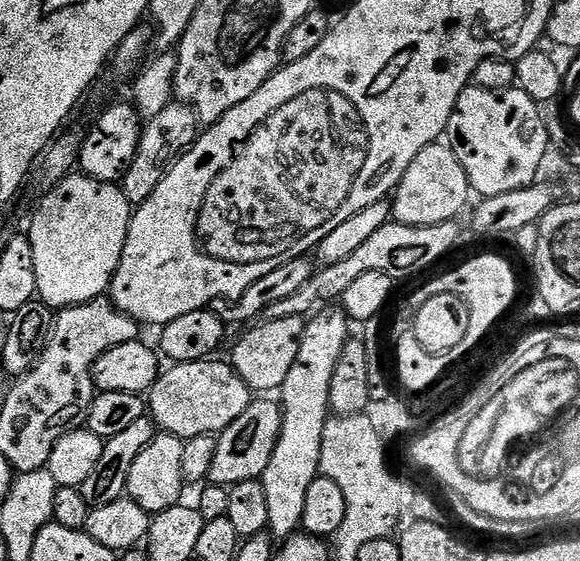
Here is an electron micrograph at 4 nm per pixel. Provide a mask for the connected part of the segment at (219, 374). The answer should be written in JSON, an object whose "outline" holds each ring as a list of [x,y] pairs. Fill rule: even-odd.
{"outline":[[[227,361],[177,362],[169,365],[146,395],[150,417],[165,434],[189,439],[194,436],[219,435],[254,400],[253,391],[236,375]]]}

